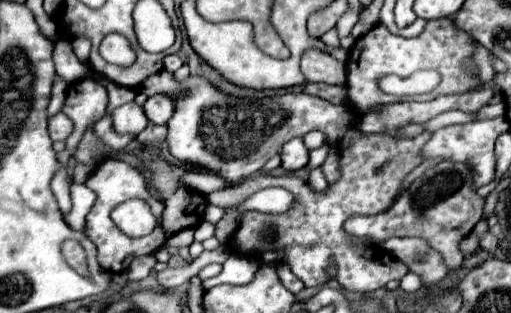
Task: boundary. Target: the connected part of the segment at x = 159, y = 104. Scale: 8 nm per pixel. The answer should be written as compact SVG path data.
M156 94L146 100L144 112L152 124L166 124L176 110L176 102L178 102L178 98L174 98L174 96Z

